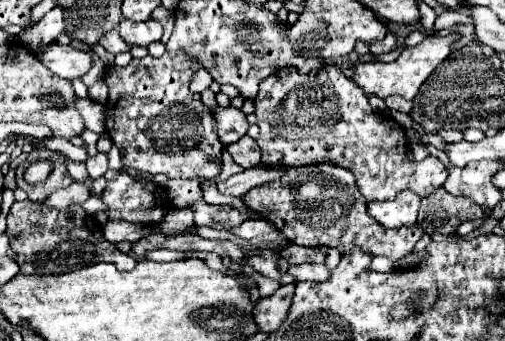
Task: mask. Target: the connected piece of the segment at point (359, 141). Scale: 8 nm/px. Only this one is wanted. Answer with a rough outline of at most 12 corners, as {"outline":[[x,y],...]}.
{"outline":[[339,66],[281,68],[255,116],[265,164],[349,168],[367,202],[429,196],[445,166]]}

